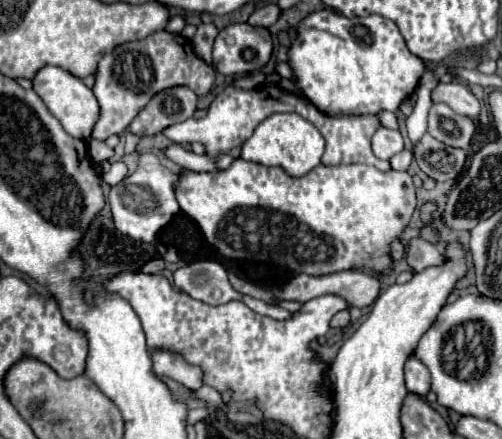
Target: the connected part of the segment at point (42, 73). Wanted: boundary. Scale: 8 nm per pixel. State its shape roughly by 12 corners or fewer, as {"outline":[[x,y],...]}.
{"outline":[[56,65],[32,85],[76,139],[90,137],[98,101],[90,87]]}

